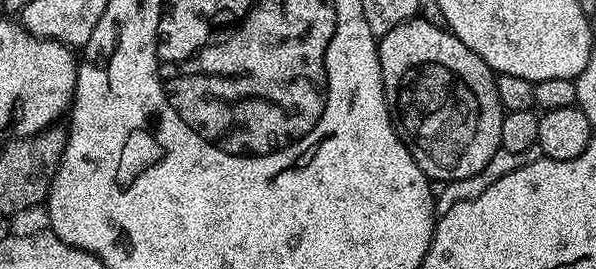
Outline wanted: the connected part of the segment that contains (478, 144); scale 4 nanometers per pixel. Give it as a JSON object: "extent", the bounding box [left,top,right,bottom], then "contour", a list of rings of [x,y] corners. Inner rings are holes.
{"extent":[378,19,504,181],"contour":[[[411,19],[400,23],[396,27],[392,27],[392,31],[388,31],[383,35],[378,41],[378,58],[380,59],[386,106],[390,108],[390,120],[394,123],[394,129],[398,132],[398,138],[406,144],[408,151],[416,159],[416,163],[426,172],[426,176],[431,181],[459,181],[484,171],[484,167],[488,167],[488,159],[492,159],[492,155],[496,155],[496,151],[502,147],[500,143],[500,127],[502,126],[502,118],[504,116],[502,104],[496,95],[496,83],[494,82],[496,74],[490,68],[490,65],[484,63],[484,59],[480,59],[480,55],[476,55],[476,51],[472,51],[467,47],[455,33],[450,32],[447,28],[432,27],[432,23],[421,19]]]}

